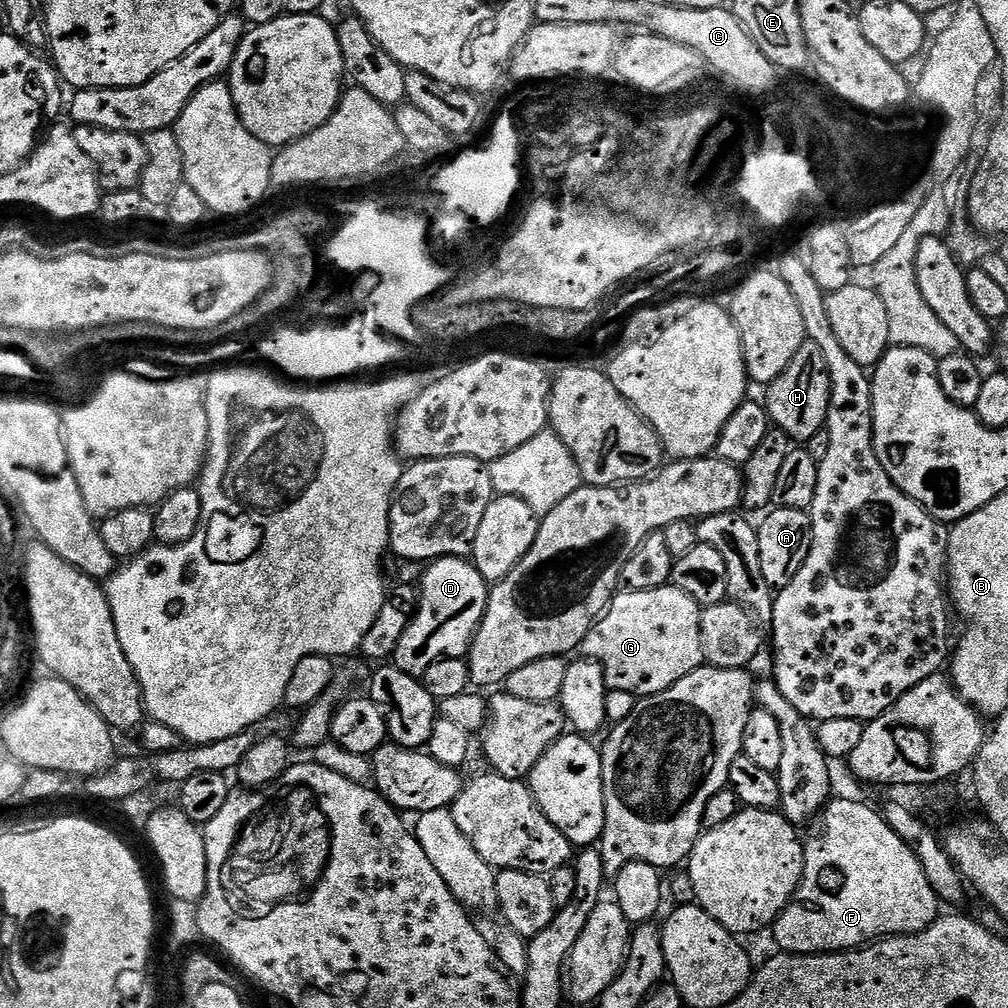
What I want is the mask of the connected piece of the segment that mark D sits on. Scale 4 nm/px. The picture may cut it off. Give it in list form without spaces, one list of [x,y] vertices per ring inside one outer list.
[[[444,556],[427,565],[424,577],[418,580],[418,603],[416,613],[406,626],[396,647],[395,667],[406,674],[423,677],[430,662],[442,658],[465,659],[472,644],[484,607],[488,605],[490,585],[478,574],[471,559],[463,556]]]

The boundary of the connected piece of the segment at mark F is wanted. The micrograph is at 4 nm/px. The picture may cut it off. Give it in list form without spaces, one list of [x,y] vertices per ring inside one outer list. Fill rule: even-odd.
[[[833,798],[824,805],[820,832],[804,844],[804,876],[791,902],[780,911],[774,925],[781,953],[814,956],[826,952],[847,952],[889,936],[913,936],[938,918],[936,892],[916,855],[898,838],[883,815],[868,804]]]

